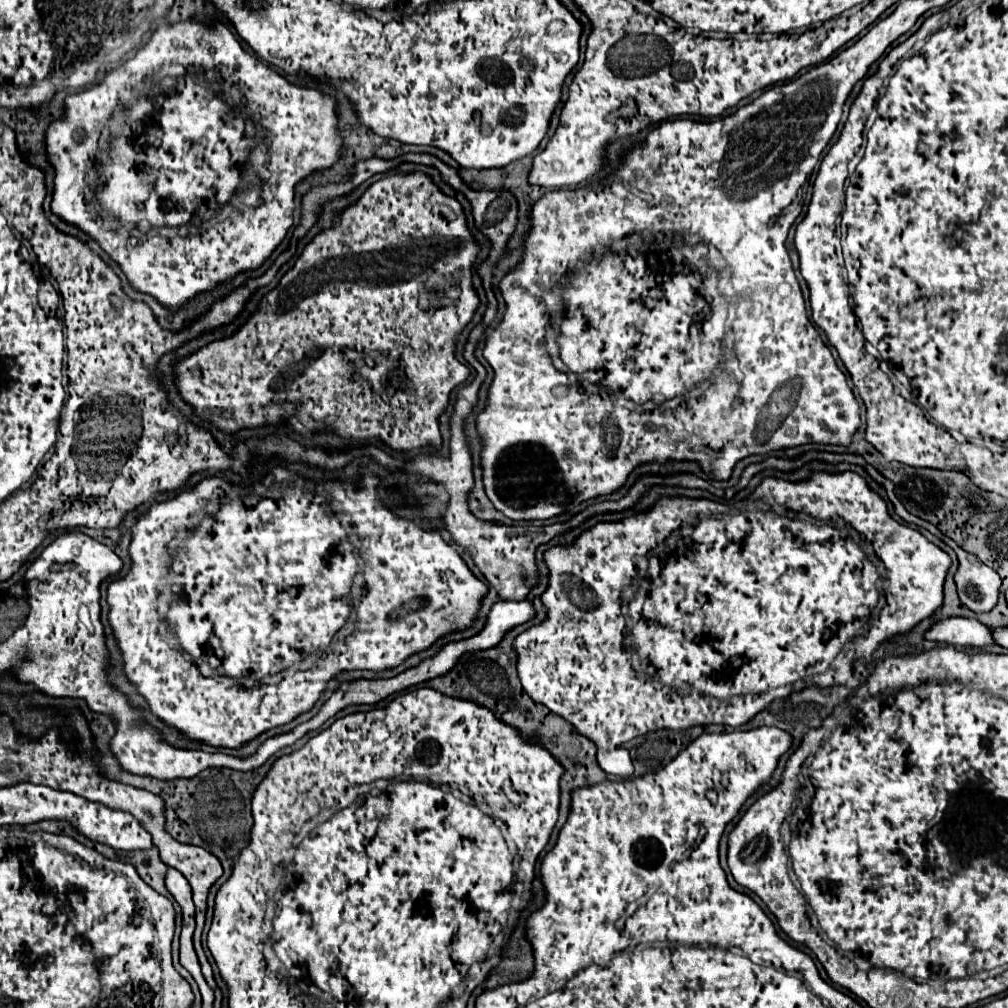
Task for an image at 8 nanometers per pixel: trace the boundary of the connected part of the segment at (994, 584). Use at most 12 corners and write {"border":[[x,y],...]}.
{"border":[[947,538],[959,560],[955,582],[973,612],[991,612],[1001,576]]}

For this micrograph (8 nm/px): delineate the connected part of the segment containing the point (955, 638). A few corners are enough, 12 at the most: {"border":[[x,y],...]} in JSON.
{"border":[[945,618],[927,640],[963,648],[995,646],[991,628],[973,618]]}

